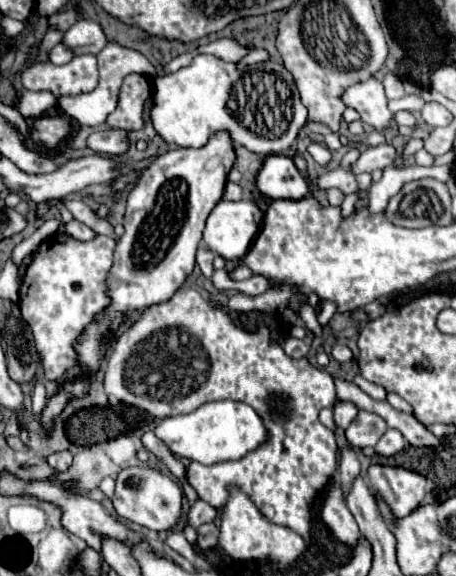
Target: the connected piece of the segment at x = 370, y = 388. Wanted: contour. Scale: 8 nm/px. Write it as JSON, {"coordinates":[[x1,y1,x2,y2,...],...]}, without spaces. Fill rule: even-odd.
{"coordinates":[[361,375,359,377,355,377,355,383,369,395,369,397,375,397,375,401,383,401,385,399,385,389,381,387,381,385,375,385,375,383,369,383,369,381,365,381]]}

